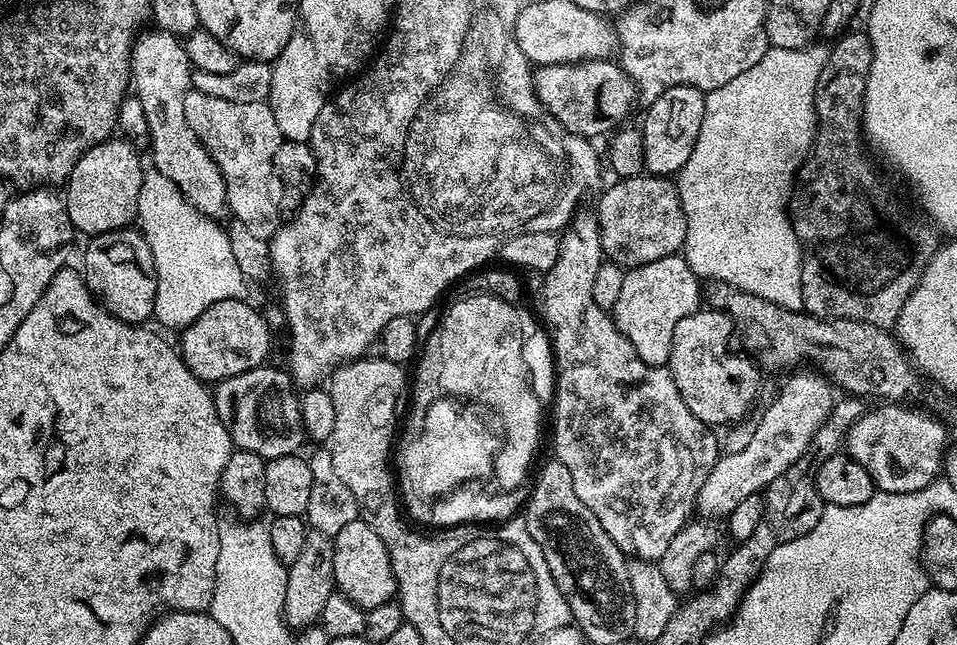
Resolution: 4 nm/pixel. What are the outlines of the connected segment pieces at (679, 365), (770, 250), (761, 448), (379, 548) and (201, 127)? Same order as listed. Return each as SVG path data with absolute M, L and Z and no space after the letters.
M697 310L678 322L666 367L672 373L690 414L703 424L717 426L738 420L747 412L760 392L762 372L751 356L732 352L734 325L727 311L704 311Z
M820 42L813 43L806 48L769 47L765 51L764 57L754 66L750 66L750 70L746 70L744 74L738 74L738 78L726 82L726 86L718 86L713 92L707 93L704 97L704 117L702 118L702 126L698 130L698 138L694 142L694 148L690 150L690 156L686 158L686 162L674 180L688 227L683 244L688 265L701 273L713 272L718 279L732 284L728 286L733 289L758 294L786 310L794 310L795 312L801 311L804 307L802 274L800 273L802 249L799 235L794 227L793 217L790 215L790 193L794 188L794 177L804 157L811 152L812 143L816 137L816 87L818 86L818 78L828 61L828 54L829 49L823 48Z
M800 374L787 377L789 380L781 386L776 401L761 414L760 421L744 448L717 459L700 491L696 493L694 508L697 513L704 515L701 517L727 518L734 506L738 506L738 502L746 502L746 498L763 493L768 485L789 471L795 465L792 463L810 448L816 431L832 413L834 388L823 375L796 375Z
M362 518L350 522L349 525L343 526L342 530L336 533L332 545L334 546L334 578L339 595L350 598L359 608L369 610L376 606L382 606L383 603L391 601L396 596L396 579L394 570L390 562L390 554L386 546L382 546L382 538Z
M189 90L184 96L186 122L194 134L204 144L214 162L220 167L226 189L226 204L237 221L246 224L255 236L271 237L281 223L280 199L284 196L285 181L276 175L274 154L280 149L282 137L278 122L274 122L274 110L262 100L254 102L230 102L226 98L212 98L210 94L202 94Z

